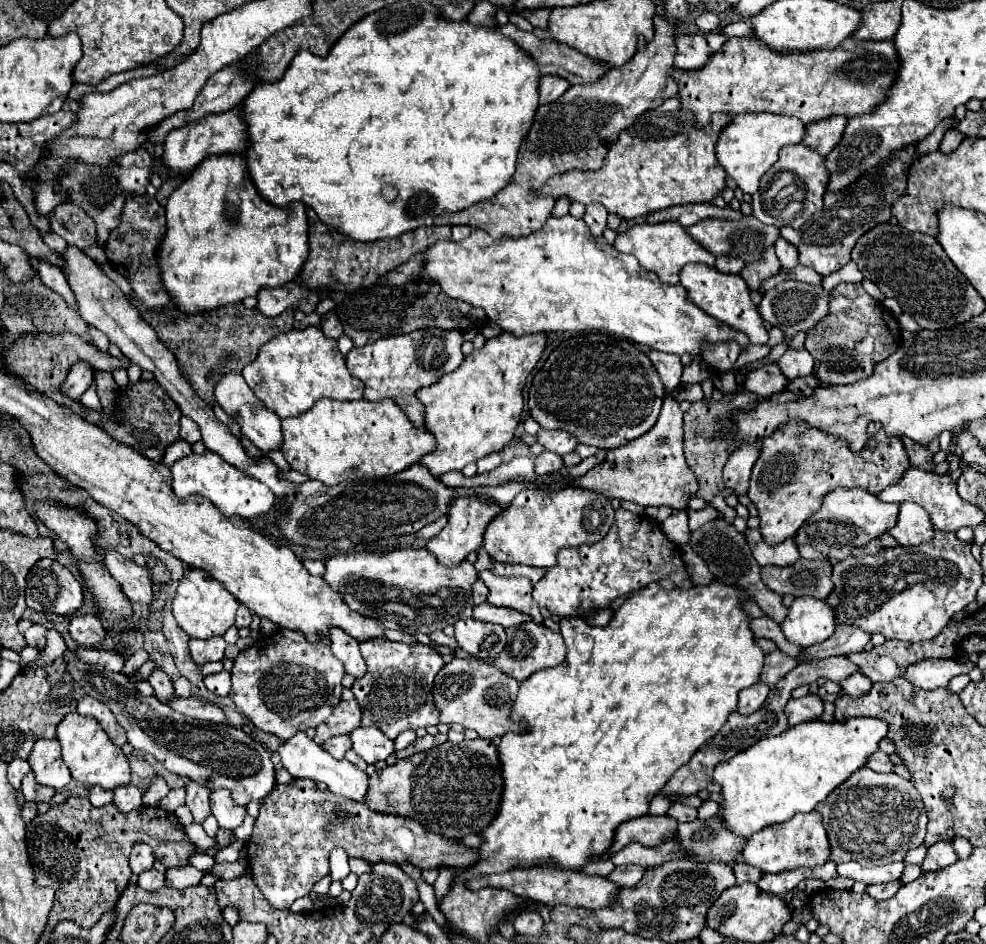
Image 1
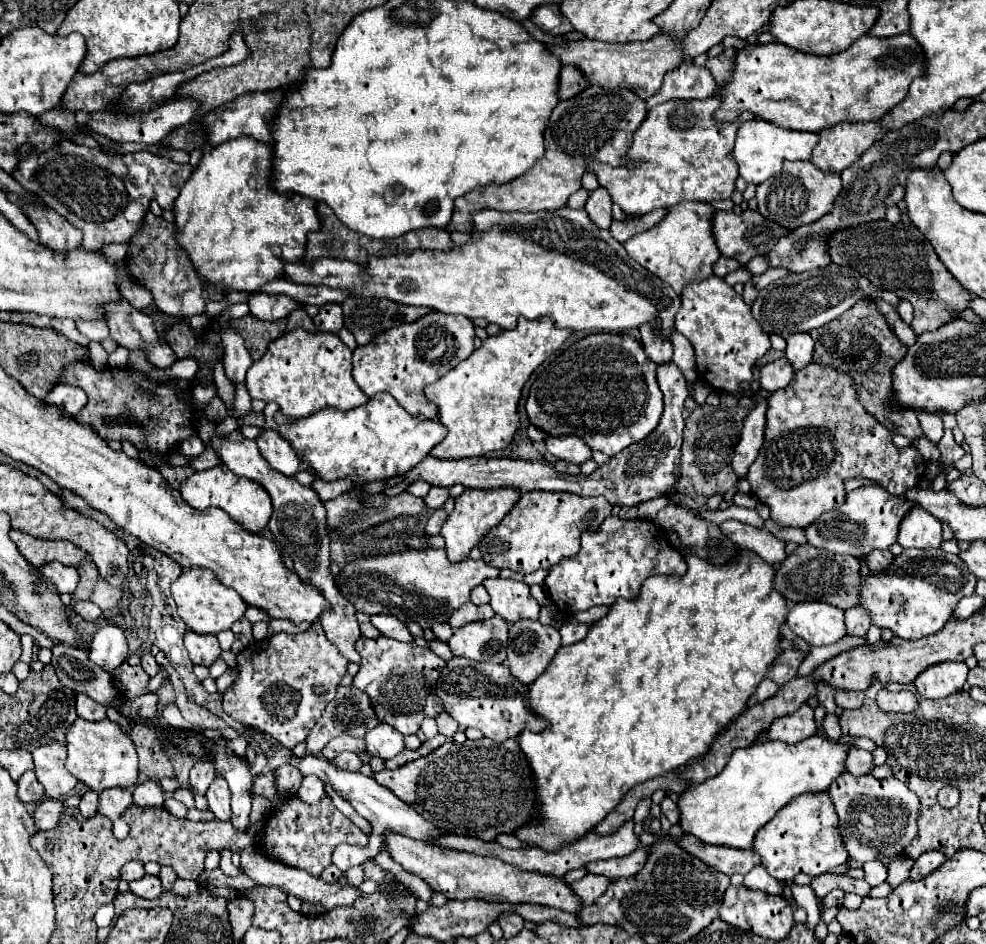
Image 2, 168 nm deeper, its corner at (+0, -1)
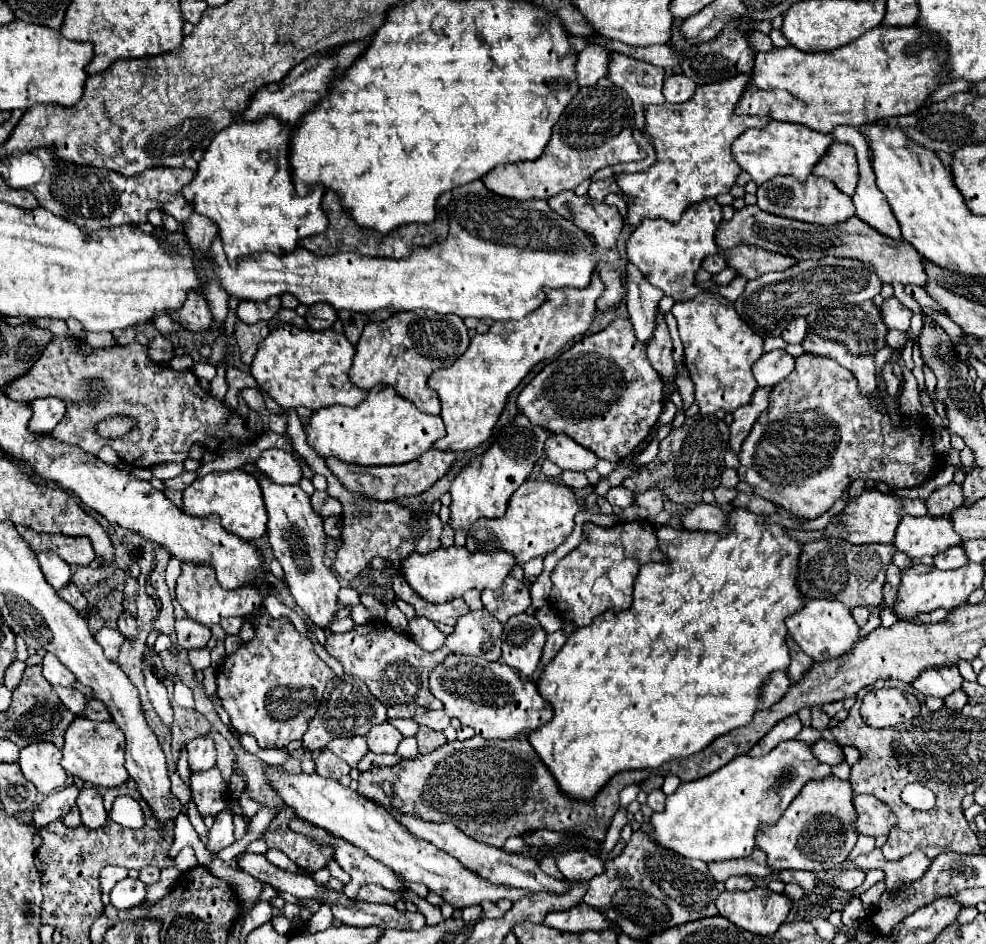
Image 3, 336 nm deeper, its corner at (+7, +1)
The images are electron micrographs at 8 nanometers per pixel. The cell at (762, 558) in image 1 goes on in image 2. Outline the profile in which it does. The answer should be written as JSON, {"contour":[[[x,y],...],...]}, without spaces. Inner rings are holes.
{"contour":[[[730,519],[730,521],[724,521],[720,525],[720,531],[730,541],[734,541],[738,547],[752,549],[754,553],[758,553],[766,563],[780,565],[786,559],[784,541],[776,539],[766,529],[758,529],[758,527],[752,527],[752,525],[746,525],[746,523],[740,523],[740,521],[732,521]]]}

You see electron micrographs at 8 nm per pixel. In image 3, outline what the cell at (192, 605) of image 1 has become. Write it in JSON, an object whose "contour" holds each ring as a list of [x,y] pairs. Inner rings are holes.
{"contour":[[[181,563],[181,575],[175,585],[175,595],[177,603],[185,609],[187,617],[205,627],[217,625],[225,617],[245,617],[263,605],[263,597],[257,589],[241,587],[237,591],[225,591],[221,589],[215,577],[215,569],[211,565],[199,565],[199,563]]]}

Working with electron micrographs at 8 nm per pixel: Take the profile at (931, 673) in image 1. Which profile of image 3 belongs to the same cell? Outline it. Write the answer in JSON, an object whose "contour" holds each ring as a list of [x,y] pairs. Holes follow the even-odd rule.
{"contour":[[[957,665],[953,667],[945,667],[945,669],[927,669],[925,673],[921,673],[917,677],[917,681],[913,681],[913,687],[927,695],[933,697],[947,697],[951,695],[955,689],[959,689],[963,683],[963,677],[957,669]]]}

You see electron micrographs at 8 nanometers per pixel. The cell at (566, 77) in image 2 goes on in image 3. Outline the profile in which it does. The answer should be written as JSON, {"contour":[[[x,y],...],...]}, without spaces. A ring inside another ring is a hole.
{"contour":[[[589,45],[577,55],[575,63],[575,73],[579,87],[593,85],[599,77],[607,75],[607,63],[609,63],[609,51],[603,47]]]}

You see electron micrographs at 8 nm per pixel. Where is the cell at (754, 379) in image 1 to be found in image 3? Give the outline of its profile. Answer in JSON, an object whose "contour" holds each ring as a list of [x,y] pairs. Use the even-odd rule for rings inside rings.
{"contour":[[[785,349],[765,353],[753,365],[753,377],[761,387],[775,387],[793,371],[793,357]]]}

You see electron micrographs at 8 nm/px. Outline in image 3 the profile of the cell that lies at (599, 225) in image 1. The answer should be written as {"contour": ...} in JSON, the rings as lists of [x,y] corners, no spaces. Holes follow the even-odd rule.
{"contour":[[[609,177],[609,179],[603,179],[603,181],[593,181],[587,195],[595,201],[603,201],[609,193],[617,193],[617,191],[619,191],[619,187],[617,187],[615,179]]]}

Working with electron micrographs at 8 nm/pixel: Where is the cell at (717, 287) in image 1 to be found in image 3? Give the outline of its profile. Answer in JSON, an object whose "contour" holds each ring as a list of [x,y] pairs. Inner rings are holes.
{"contour":[[[703,291],[695,299],[675,303],[671,313],[677,319],[679,337],[685,347],[685,367],[695,383],[695,401],[701,413],[715,413],[717,409],[735,411],[745,405],[757,389],[751,367],[763,355],[763,337],[753,333],[737,317],[733,303],[719,293]]]}

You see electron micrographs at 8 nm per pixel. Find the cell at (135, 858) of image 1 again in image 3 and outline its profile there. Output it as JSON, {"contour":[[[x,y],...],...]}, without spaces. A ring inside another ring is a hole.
{"contour":[[[105,867],[105,869],[101,871],[101,875],[99,875],[101,891],[103,891],[103,893],[109,893],[109,891],[113,889],[113,885],[115,885],[117,881],[125,879],[127,875],[129,875],[129,871],[123,869],[123,867]]]}

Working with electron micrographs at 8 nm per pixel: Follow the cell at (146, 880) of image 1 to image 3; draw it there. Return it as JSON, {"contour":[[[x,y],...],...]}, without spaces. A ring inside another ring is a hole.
{"contour":[[[121,879],[113,891],[111,891],[111,905],[117,909],[131,909],[139,903],[143,903],[147,895],[147,885],[143,885],[139,879]]]}

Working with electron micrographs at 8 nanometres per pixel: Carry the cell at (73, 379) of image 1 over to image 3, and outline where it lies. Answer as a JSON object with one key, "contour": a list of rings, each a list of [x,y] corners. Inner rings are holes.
{"contour":[[[45,397],[31,403],[33,417],[29,421],[29,429],[33,433],[51,433],[53,427],[65,415],[65,403],[59,397]]]}

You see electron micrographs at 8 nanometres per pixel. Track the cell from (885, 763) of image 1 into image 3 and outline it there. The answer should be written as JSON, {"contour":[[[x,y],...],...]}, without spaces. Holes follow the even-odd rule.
{"contour":[[[819,739],[817,743],[811,745],[815,757],[823,763],[829,763],[829,765],[839,765],[845,761],[845,755],[843,755],[843,747],[837,745],[837,743],[829,743],[825,739]]]}

